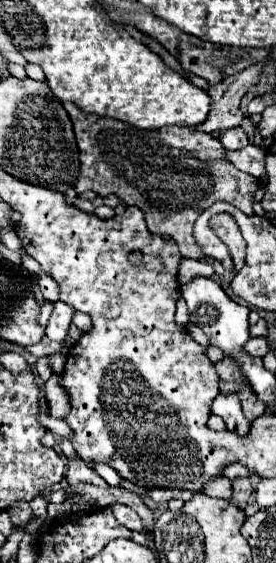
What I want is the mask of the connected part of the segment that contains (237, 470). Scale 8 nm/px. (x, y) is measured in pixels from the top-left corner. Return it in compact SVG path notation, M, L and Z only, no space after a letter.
M232 463L232 465L228 465L228 467L224 469L222 475L228 477L230 481L234 481L234 479L240 479L240 477L248 477L250 473L248 473L248 469L246 469L244 465L240 465L240 463Z

